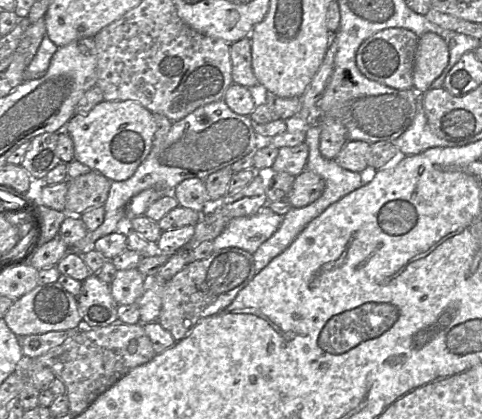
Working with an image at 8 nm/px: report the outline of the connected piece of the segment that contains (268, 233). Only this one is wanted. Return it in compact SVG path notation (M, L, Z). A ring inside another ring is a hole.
M267 205L253 215L231 218L221 234L213 240L214 250L237 247L253 254L276 232L283 220L284 215L273 212Z

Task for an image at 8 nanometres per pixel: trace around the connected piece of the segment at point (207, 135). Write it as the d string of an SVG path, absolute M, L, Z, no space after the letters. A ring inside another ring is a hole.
M223 99L200 106L183 119L173 122L163 140L154 141L149 155L130 178L111 182L104 204L103 223L96 230L87 231L86 236L76 242L70 250L83 254L93 249L93 244L99 238L125 227L127 205L140 192L147 189L172 192L186 179L205 180L210 174L229 167L251 151L256 151L261 143L251 118L232 111Z

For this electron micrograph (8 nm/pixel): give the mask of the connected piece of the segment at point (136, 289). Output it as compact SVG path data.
M137 268L117 270L110 290L119 305L136 304L147 283L148 279Z

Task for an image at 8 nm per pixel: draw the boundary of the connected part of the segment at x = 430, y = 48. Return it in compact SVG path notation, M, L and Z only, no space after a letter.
M433 32L420 36L414 62L413 89L423 95L441 75L448 62L449 49L441 36Z

